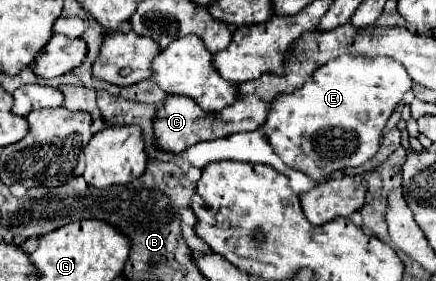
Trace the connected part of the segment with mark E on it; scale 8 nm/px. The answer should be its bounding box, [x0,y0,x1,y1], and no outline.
[264,55,412,181]

